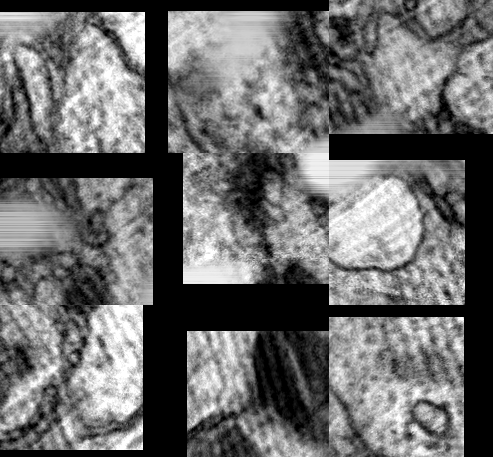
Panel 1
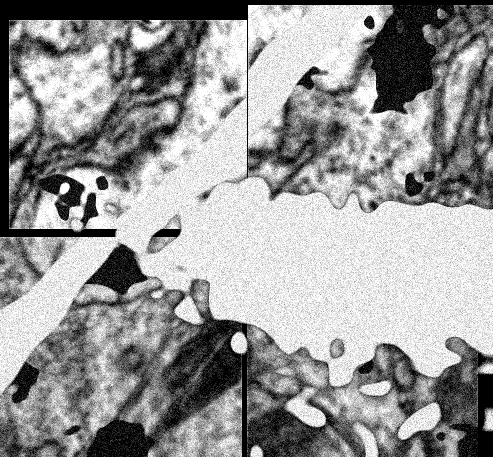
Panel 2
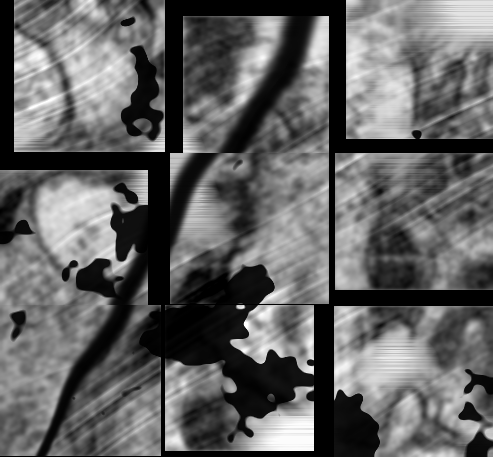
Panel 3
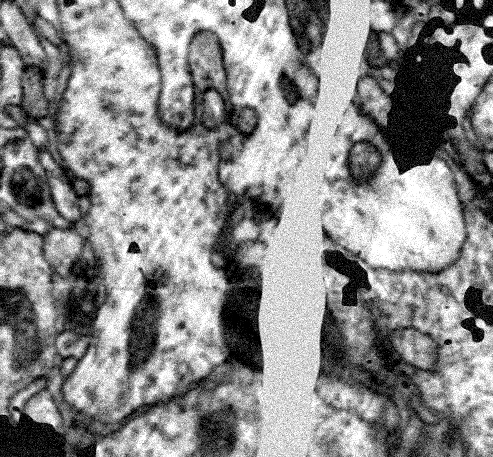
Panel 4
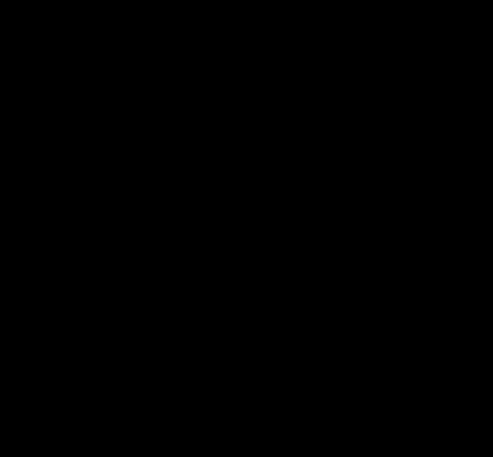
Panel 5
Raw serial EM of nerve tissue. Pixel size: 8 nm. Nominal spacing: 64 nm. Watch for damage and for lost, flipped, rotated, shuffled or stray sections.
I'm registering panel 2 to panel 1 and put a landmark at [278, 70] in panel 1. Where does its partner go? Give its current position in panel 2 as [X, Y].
[209, 75]

